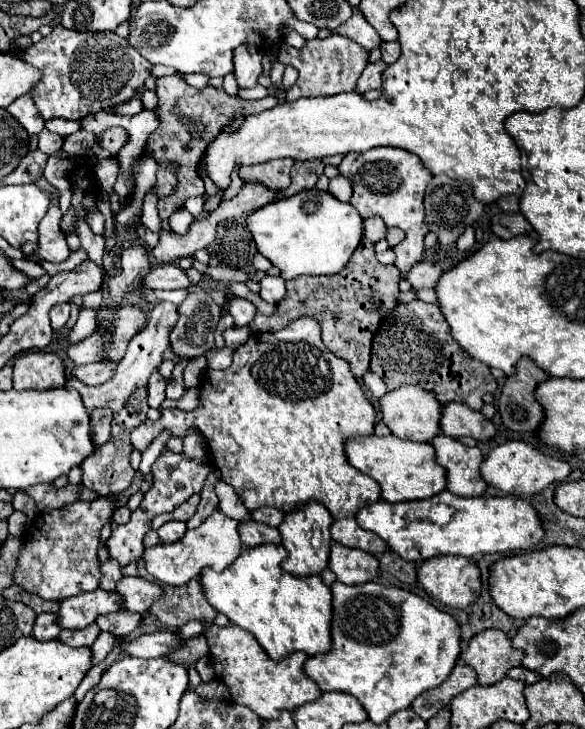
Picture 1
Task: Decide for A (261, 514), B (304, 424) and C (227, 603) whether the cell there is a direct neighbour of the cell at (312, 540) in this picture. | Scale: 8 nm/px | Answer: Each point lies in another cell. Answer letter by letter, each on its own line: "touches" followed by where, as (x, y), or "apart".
A: touches (283, 520)
B: touches (325, 508)
C: touches (290, 572)

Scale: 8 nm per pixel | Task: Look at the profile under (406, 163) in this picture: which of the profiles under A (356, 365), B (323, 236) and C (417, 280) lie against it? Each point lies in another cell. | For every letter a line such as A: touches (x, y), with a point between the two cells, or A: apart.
A: touches (398, 269)
B: touches (357, 209)
C: touches (414, 266)

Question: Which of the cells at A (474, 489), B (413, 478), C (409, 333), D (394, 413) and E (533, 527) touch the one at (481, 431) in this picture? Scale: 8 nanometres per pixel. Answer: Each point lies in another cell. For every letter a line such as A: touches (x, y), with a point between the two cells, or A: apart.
A: touches (448, 436)
B: apart
C: touches (463, 404)
D: touches (440, 419)
E: apart

